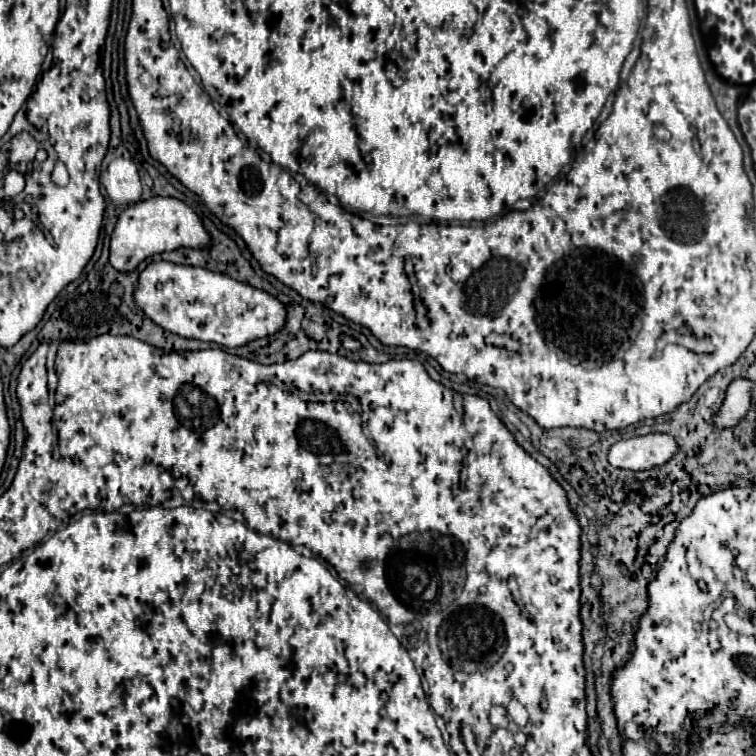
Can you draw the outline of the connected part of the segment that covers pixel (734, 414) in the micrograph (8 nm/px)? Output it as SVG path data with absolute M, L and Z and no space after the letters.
M735 380L729 384L725 402L715 416L715 424L725 428L725 426L735 426L749 410L751 402L751 382L749 380Z

